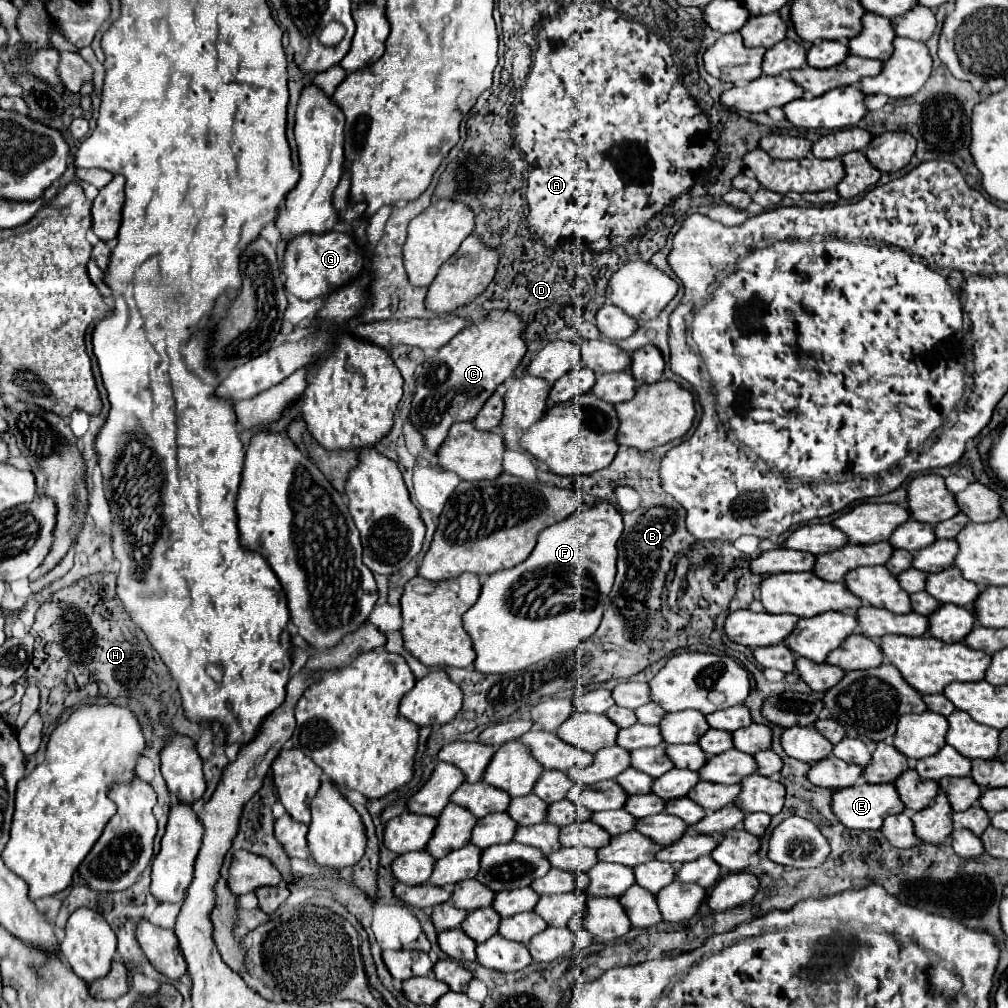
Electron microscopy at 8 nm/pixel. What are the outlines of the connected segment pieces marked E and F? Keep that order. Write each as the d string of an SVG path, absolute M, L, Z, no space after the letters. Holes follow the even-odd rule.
M869 784L839 788L831 796L831 810L849 830L879 830L881 822L905 810L893 784Z
M601 500L595 502L591 508L577 510L563 522L557 522L541 530L537 546L525 562L491 574L483 582L477 602L463 614L465 632L469 634L473 650L477 654L473 668L481 674L505 674L513 670L523 670L553 654L575 648L581 640L587 640L599 628L603 604L615 580L617 540L621 532L623 532L621 512L607 500ZM565 594L571 596L575 594L575 602L569 600Z

